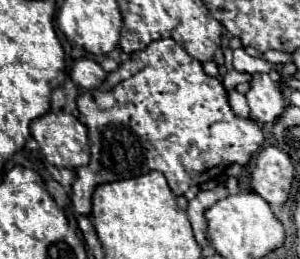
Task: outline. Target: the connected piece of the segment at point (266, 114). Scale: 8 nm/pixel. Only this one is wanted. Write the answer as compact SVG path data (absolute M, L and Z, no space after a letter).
M254 74L246 94L250 118L260 124L276 122L284 112L284 98L268 74Z

